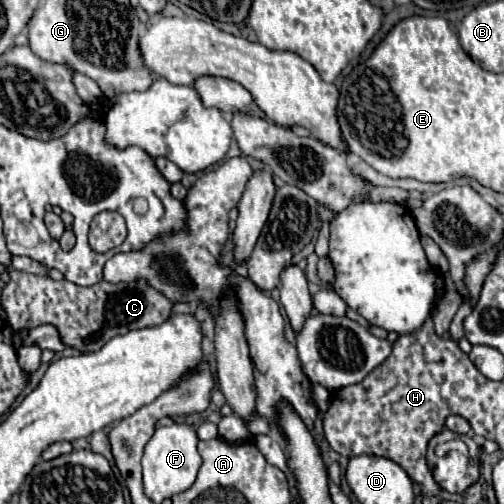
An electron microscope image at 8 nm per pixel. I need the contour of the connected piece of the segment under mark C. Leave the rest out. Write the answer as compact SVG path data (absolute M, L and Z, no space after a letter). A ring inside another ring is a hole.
M10 268L10 282L2 290L2 308L6 322L14 330L54 324L66 346L72 346L80 352L96 352L118 334L166 322L172 302L160 292L154 292L154 288L150 288L144 280L130 284L110 284L102 280L90 288L80 288L65 279L53 281L47 276L30 278L30 274Z

